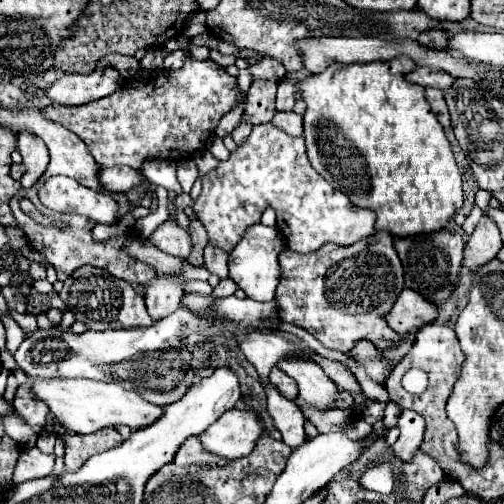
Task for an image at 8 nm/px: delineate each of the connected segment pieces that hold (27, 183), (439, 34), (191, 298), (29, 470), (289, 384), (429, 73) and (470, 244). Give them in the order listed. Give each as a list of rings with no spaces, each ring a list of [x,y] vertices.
[[[30,131],[18,133],[16,143],[18,143],[20,155],[24,157],[22,165],[26,167],[26,173],[22,175],[20,183],[24,189],[30,189],[44,175],[44,171],[48,167],[48,149],[46,149],[44,141],[40,141]]]
[[[426,29],[426,33],[420,33],[420,39],[426,47],[434,45],[436,49],[446,49],[446,39],[448,39],[448,33],[444,29]]]
[[[184,293],[182,303],[184,303],[186,307],[190,307],[192,311],[196,311],[196,313],[206,313],[208,307],[210,307],[210,299],[208,299],[208,297],[194,295],[194,293]]]
[[[36,446],[23,450],[14,469],[14,483],[50,475],[54,467],[54,459],[56,457],[52,453],[42,453]]]
[[[274,367],[270,371],[270,381],[278,387],[278,391],[286,397],[286,399],[296,399],[298,389],[296,389],[296,381],[292,381],[288,375],[284,375],[278,367]]]
[[[416,67],[414,71],[406,73],[406,79],[410,83],[418,83],[422,87],[436,87],[436,89],[448,89],[454,81],[454,77],[450,77],[448,73],[444,71],[438,71],[438,69],[428,69],[428,67]]]
[[[484,215],[466,241],[462,267],[468,271],[476,271],[480,265],[492,261],[500,249],[502,249],[500,231],[494,225],[494,221]]]

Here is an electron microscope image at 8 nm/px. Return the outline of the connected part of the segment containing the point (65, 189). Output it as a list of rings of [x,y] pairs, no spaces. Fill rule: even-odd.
[[[50,177],[38,193],[40,201],[58,213],[76,213],[96,223],[114,225],[118,219],[118,201],[108,193],[98,193],[68,177]]]

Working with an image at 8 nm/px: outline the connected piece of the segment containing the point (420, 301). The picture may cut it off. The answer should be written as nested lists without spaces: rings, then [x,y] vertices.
[[[404,289],[392,309],[386,315],[386,323],[400,335],[406,337],[408,333],[424,327],[426,323],[432,323],[436,319],[438,311],[434,305],[430,305],[422,295],[418,295],[412,289]]]

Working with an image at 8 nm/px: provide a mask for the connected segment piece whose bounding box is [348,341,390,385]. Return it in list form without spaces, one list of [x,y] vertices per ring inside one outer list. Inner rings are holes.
[[[360,341],[354,349],[348,351],[348,357],[358,361],[372,381],[376,381],[378,385],[386,383],[390,375],[388,349],[376,349],[370,341]]]

